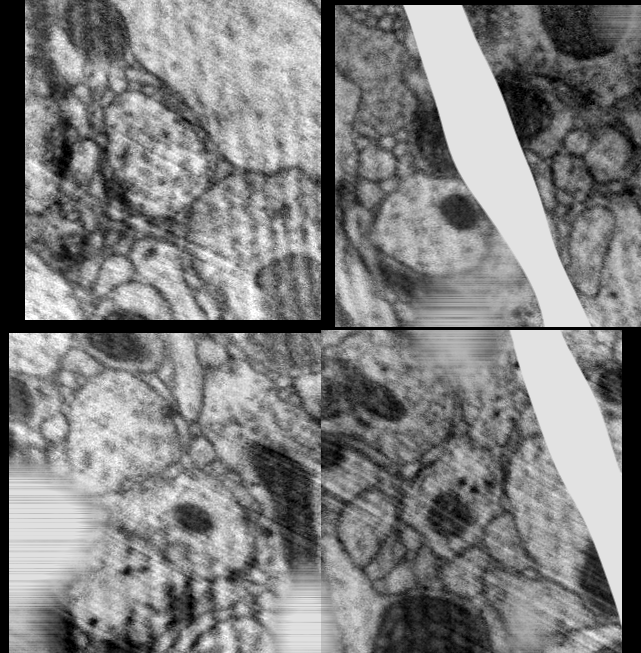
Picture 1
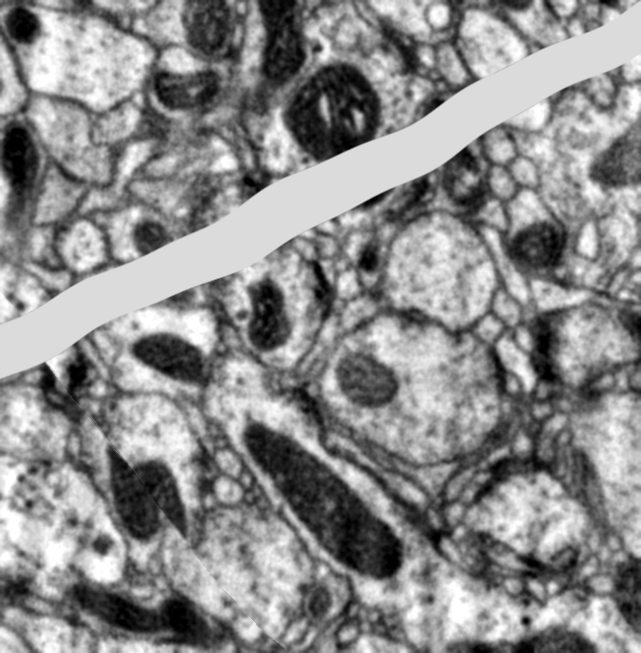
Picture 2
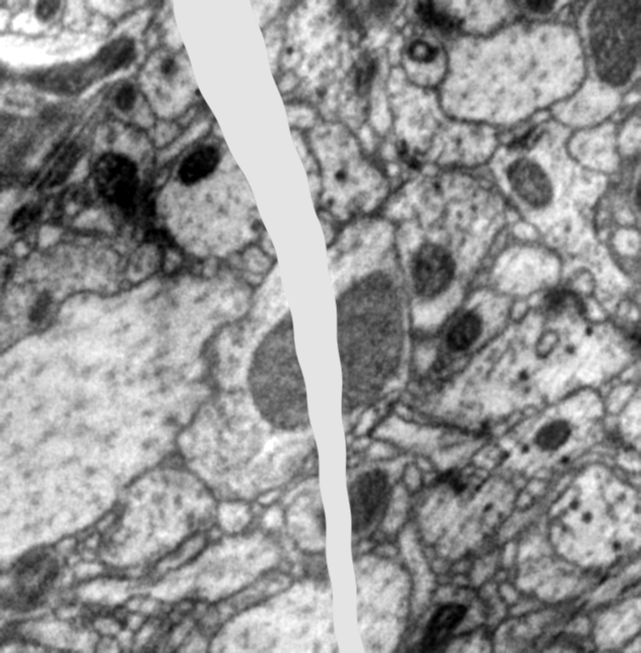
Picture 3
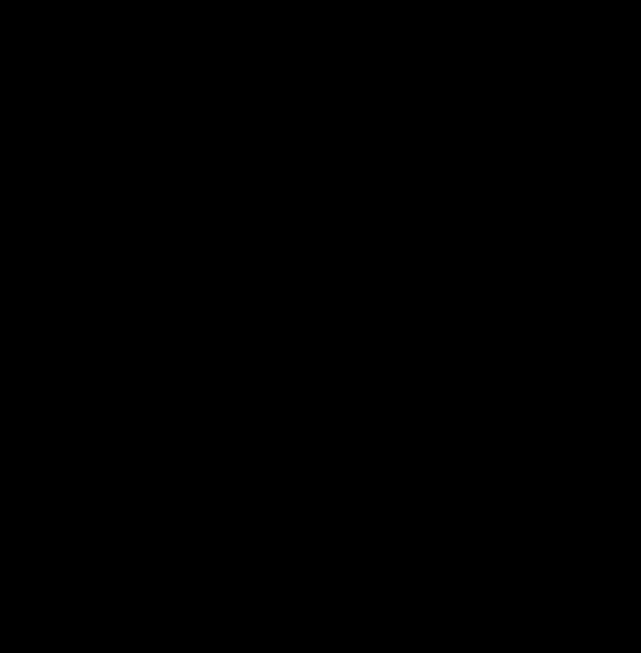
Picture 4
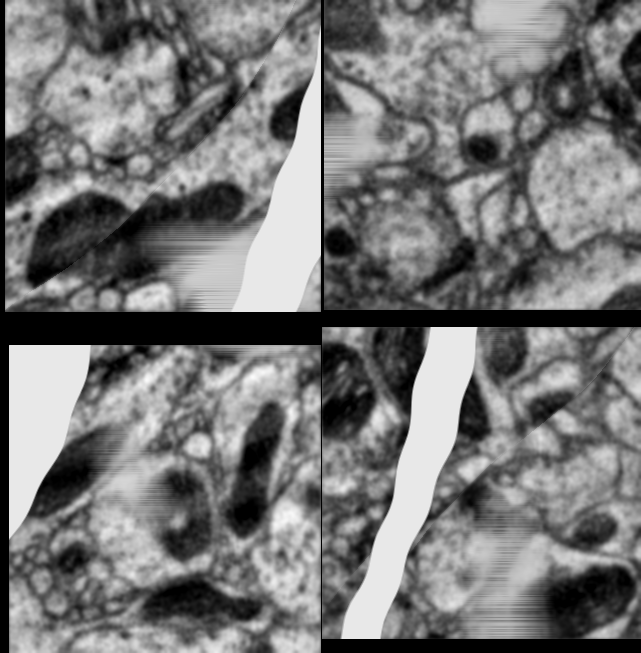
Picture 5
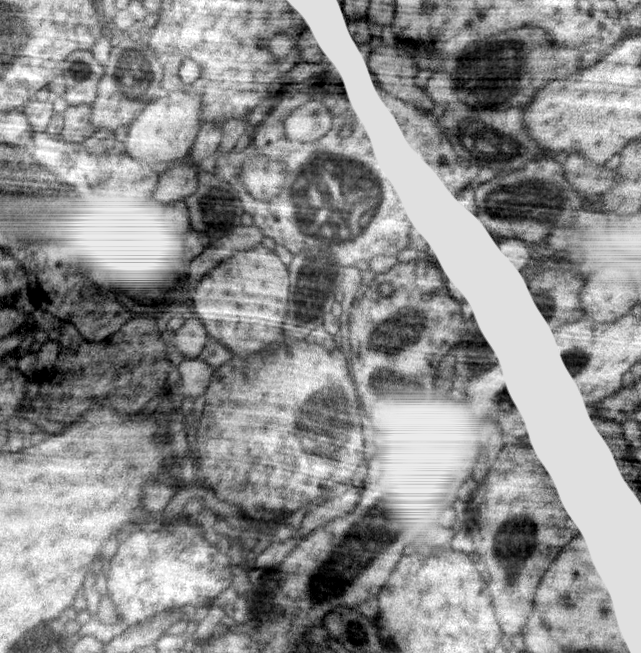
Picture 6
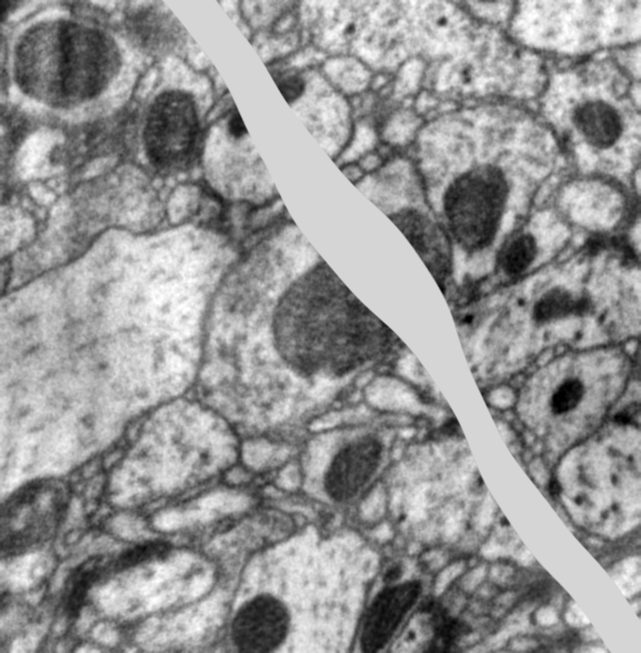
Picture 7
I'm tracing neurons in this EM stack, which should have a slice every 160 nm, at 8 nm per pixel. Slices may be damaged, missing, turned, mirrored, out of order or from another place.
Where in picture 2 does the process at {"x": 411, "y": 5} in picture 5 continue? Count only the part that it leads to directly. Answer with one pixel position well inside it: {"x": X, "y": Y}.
{"x": 601, "y": 89}

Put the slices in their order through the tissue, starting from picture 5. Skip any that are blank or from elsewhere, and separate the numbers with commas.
5, 2, 6, 1, 7, 3

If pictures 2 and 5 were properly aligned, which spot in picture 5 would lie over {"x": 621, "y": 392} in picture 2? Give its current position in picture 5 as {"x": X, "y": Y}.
{"x": 374, "y": 286}

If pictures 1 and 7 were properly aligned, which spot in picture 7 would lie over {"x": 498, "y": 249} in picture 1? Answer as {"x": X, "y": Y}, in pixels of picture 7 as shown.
{"x": 319, "y": 78}

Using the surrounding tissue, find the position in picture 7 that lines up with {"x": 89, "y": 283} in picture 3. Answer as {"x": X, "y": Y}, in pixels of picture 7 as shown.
{"x": 129, "y": 218}

